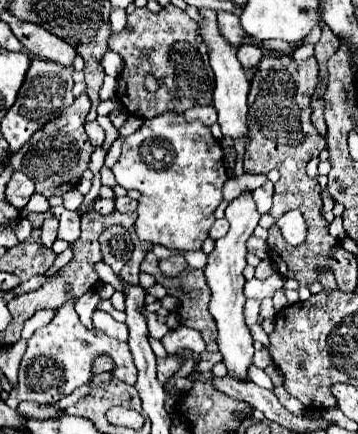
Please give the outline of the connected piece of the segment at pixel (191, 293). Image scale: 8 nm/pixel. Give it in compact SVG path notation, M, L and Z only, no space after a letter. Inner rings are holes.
M147 252L143 262L141 262L141 270L145 270L147 274L155 276L155 280L165 286L167 290L175 290L177 294L171 294L179 300L179 316L181 316L181 324L183 326L189 326L189 328L195 328L195 330L201 330L205 342L207 342L207 350L209 352L217 352L217 326L213 322L213 316L209 314L207 310L207 304L209 304L209 288L207 288L207 282L205 282L205 276L203 276L203 270L195 270L195 268L187 268L185 274L181 272L179 276L165 276L161 270L159 270L159 260L153 252Z

